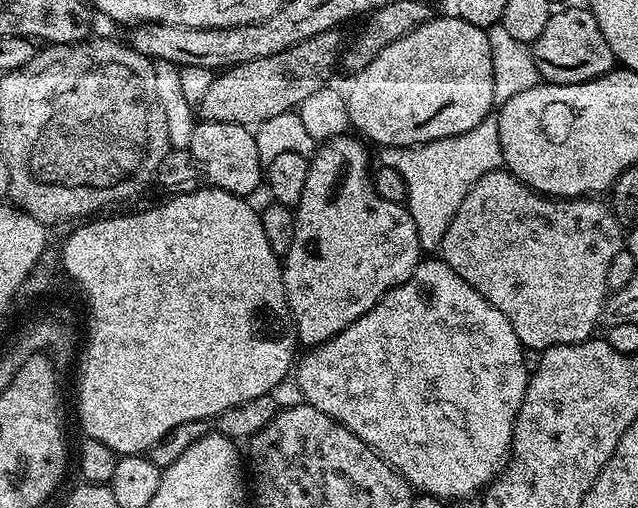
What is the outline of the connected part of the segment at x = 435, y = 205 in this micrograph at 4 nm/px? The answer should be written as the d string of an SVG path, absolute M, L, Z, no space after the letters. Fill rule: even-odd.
M487 115L474 129L452 139L439 139L433 143L420 143L417 147L380 147L379 162L394 169L404 178L407 191L406 206L414 225L418 229L418 241L421 252L432 253L439 248L458 205L466 201L466 193L486 173L501 170L504 162L504 150L498 137L496 115Z

